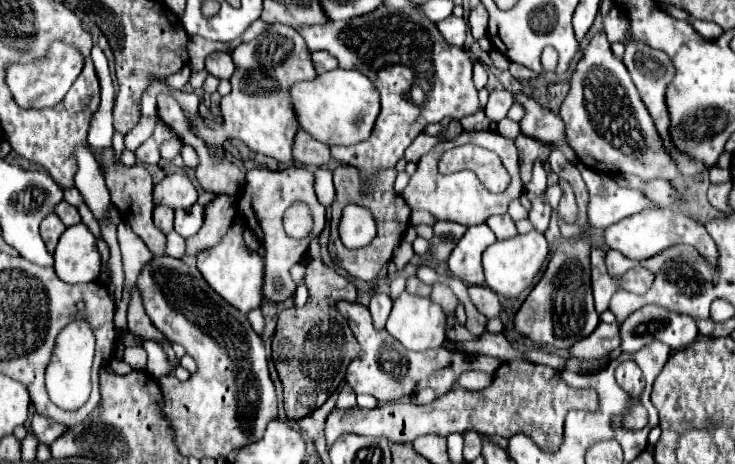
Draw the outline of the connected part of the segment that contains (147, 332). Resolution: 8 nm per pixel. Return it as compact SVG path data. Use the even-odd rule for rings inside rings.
M136 287L130 289L130 305L128 305L128 329L132 333L138 333L140 337L144 339L162 339L164 335L150 323L148 315L144 313L144 307L142 307L142 299L140 299L140 293Z

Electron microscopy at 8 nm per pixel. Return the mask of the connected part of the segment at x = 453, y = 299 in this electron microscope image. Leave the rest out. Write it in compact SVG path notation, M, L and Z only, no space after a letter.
M434 283L430 297L436 299L436 303L440 303L446 313L452 313L458 305L458 297L452 293L452 289L446 283Z

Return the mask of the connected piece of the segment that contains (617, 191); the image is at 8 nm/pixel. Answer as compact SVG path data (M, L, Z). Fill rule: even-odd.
M580 163L576 167L584 175L584 183L590 193L590 203L588 203L590 227L606 229L644 209L656 207L644 193L620 187L610 175L600 175L598 171L590 171Z

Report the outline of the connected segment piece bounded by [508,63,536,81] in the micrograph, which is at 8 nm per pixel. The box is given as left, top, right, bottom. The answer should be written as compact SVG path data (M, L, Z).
M510 63L508 71L510 71L510 73L512 73L512 77L514 77L514 79L518 79L518 81L528 81L528 79L536 77L532 71L528 71L526 67L520 67L520 65L516 65L516 63Z

